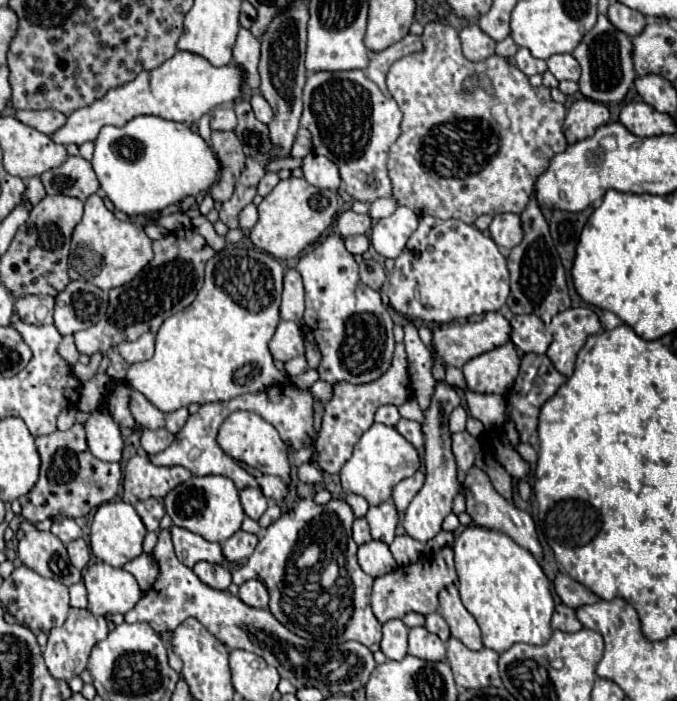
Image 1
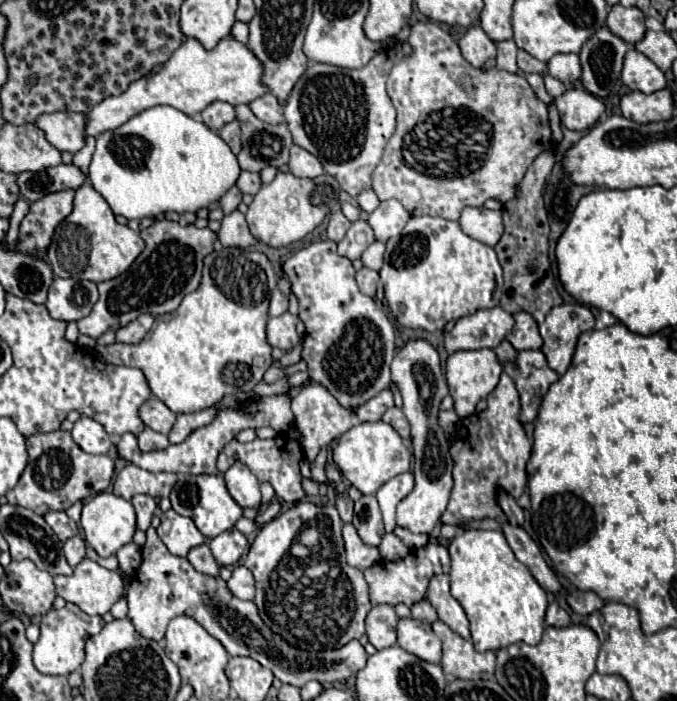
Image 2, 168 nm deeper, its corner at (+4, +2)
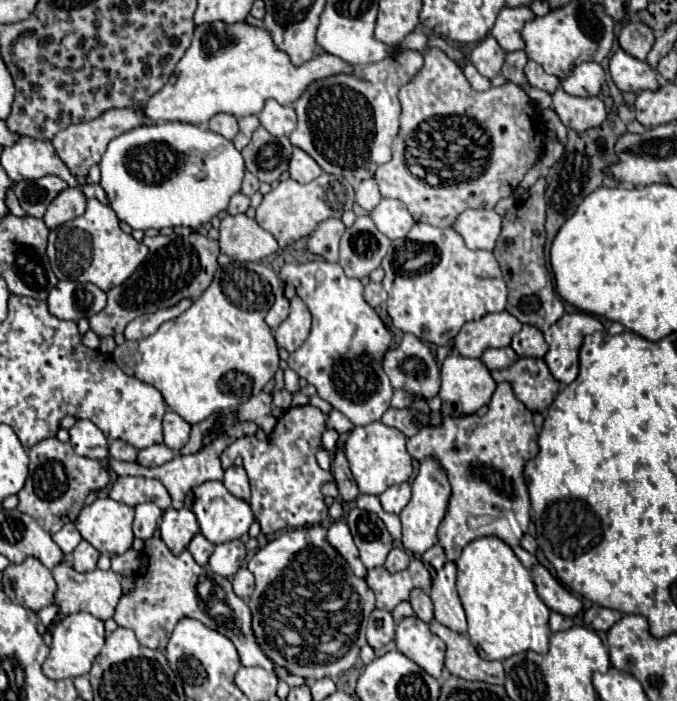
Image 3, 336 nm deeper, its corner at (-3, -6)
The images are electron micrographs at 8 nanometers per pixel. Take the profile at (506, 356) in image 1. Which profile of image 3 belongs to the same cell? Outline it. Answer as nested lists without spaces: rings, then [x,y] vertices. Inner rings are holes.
[[[450,354],[442,362],[442,388],[440,388],[440,398],[442,398],[442,416],[450,418],[460,418],[468,414],[476,414],[482,406],[486,406],[496,390],[496,382],[486,368],[486,364],[480,358],[466,358],[460,354]]]

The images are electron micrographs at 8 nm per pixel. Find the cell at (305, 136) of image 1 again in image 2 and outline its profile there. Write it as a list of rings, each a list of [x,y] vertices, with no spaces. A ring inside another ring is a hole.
[[[247,104],[235,108],[241,122],[243,148],[237,154],[241,170],[261,172],[265,166],[283,166],[289,160],[289,148],[293,144],[287,124],[271,126],[261,122]]]

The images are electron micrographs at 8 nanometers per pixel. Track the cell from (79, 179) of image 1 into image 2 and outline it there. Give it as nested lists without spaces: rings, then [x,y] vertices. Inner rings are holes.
[[[59,164],[45,168],[41,172],[21,172],[17,174],[17,186],[25,200],[35,202],[51,192],[79,188],[85,182],[85,174],[73,164]]]

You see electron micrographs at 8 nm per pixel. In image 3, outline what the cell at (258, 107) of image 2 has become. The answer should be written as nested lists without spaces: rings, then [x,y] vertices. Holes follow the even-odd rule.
[[[268,100],[258,114],[260,124],[272,136],[288,136],[296,128],[296,112],[292,106],[282,106],[276,100]]]

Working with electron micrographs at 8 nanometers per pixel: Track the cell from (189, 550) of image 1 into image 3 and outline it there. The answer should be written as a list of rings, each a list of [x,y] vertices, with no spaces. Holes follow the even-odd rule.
[[[168,508],[162,516],[162,524],[160,524],[160,534],[162,540],[166,542],[166,546],[170,548],[172,554],[182,554],[184,548],[188,548],[190,540],[200,532],[198,520],[192,514],[192,510],[188,508]]]

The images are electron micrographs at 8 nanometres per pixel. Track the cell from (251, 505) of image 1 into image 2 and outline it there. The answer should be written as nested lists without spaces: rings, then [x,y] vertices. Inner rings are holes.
[[[235,462],[227,472],[225,472],[225,484],[229,494],[235,498],[235,502],[243,508],[255,508],[261,504],[261,492],[259,492],[259,482],[251,474],[245,464]]]

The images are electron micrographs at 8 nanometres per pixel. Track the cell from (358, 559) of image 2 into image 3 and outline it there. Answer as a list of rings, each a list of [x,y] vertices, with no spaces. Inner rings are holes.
[[[342,520],[332,522],[332,526],[328,528],[328,542],[346,558],[346,562],[350,564],[350,568],[354,570],[356,576],[364,578],[368,574],[368,570],[364,568],[364,564],[360,560],[358,548],[352,540],[352,534],[350,534],[350,528],[346,522],[342,522]]]

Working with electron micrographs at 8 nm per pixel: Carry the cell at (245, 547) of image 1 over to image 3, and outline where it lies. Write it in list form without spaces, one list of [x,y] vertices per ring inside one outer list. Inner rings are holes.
[[[230,540],[224,544],[216,544],[216,550],[210,556],[208,568],[220,576],[232,576],[238,572],[244,558],[246,558],[244,542],[242,540]]]

